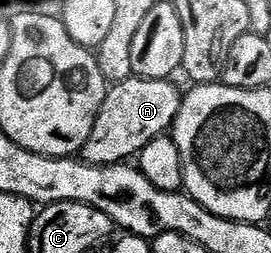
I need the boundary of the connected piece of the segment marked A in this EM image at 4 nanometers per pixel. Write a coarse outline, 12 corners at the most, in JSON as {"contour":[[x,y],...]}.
{"contour":[[172,79],[112,85],[81,147],[86,164],[129,162],[173,127]]}

